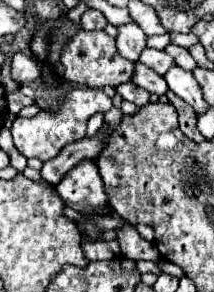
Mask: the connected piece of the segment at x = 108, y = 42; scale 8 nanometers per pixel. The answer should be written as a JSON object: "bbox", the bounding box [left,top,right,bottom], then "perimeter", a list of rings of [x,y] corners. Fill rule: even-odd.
{"bbox":[61,30,133,88],"perimeter":[[[79,30],[69,42],[67,46],[63,46],[61,50],[61,64],[65,68],[63,76],[71,82],[77,82],[81,86],[89,86],[89,88],[103,88],[103,86],[119,86],[123,82],[129,82],[133,76],[133,62],[129,62],[127,58],[121,58],[121,54],[117,54],[115,48],[115,38],[111,38],[109,34],[105,34],[103,30]]]}

